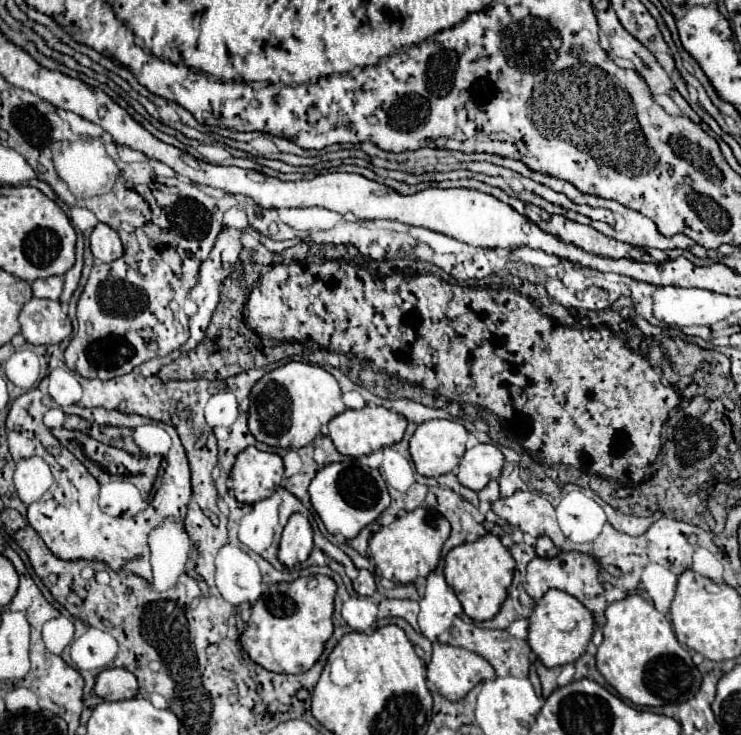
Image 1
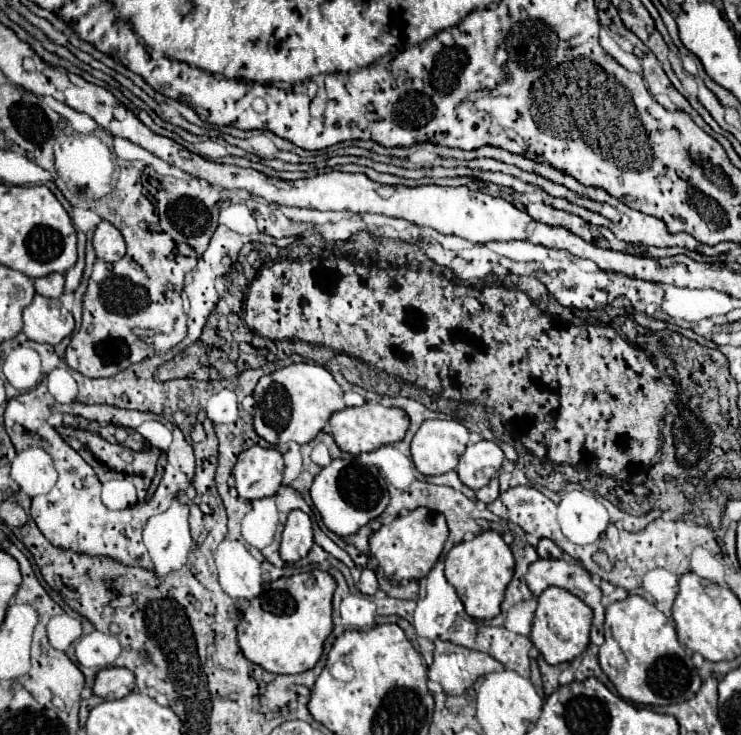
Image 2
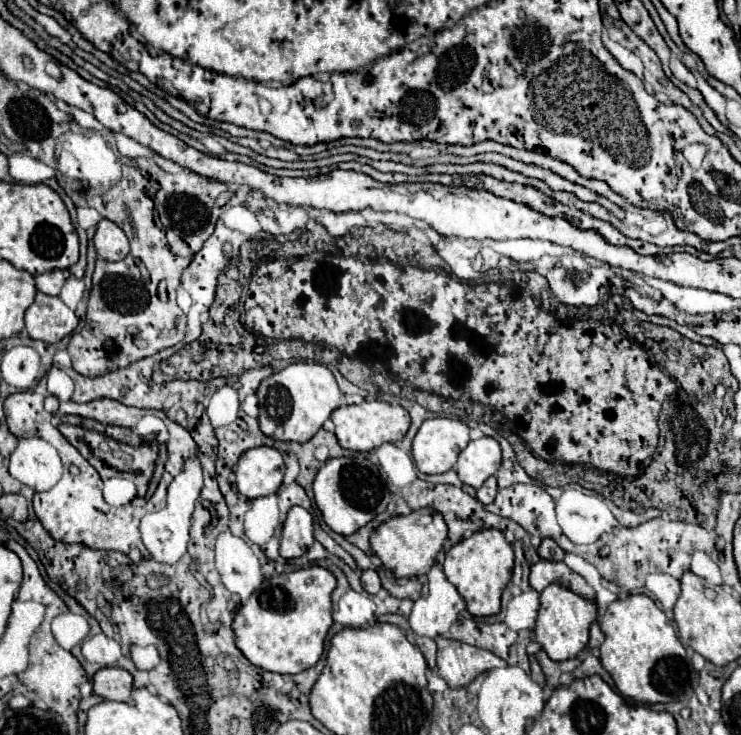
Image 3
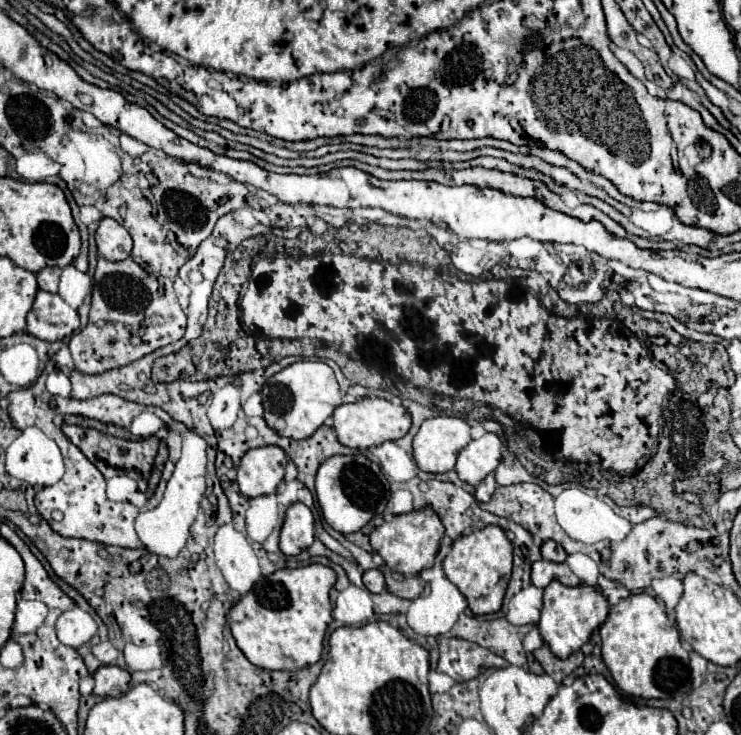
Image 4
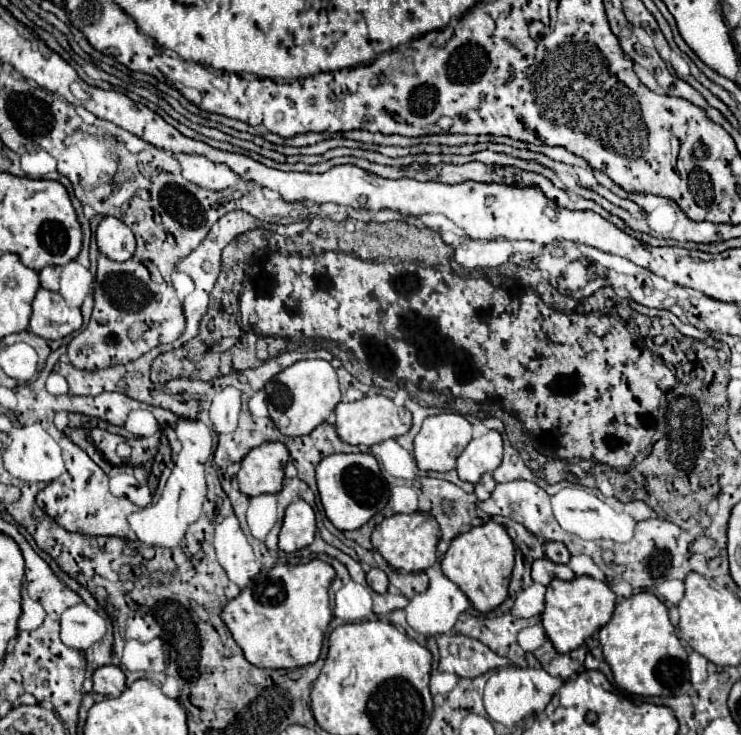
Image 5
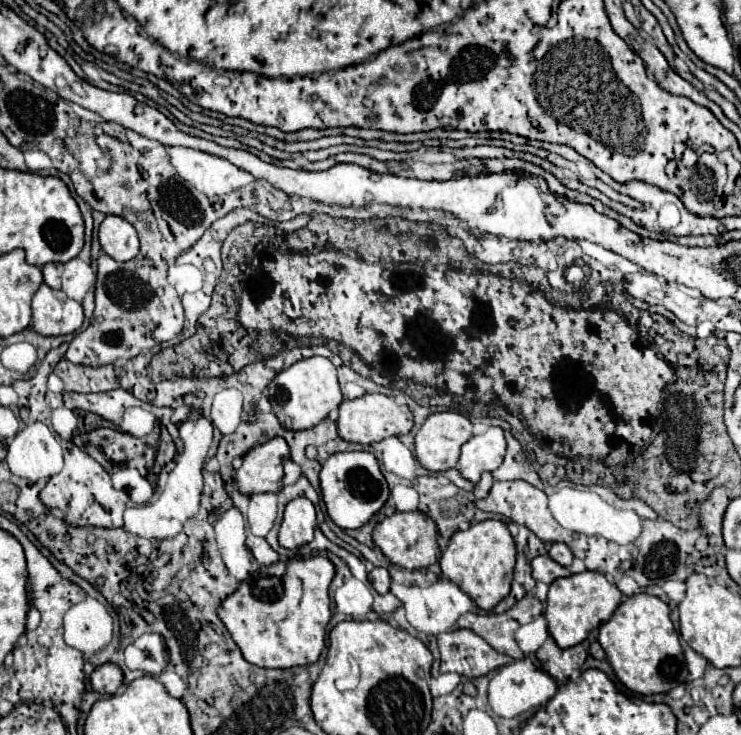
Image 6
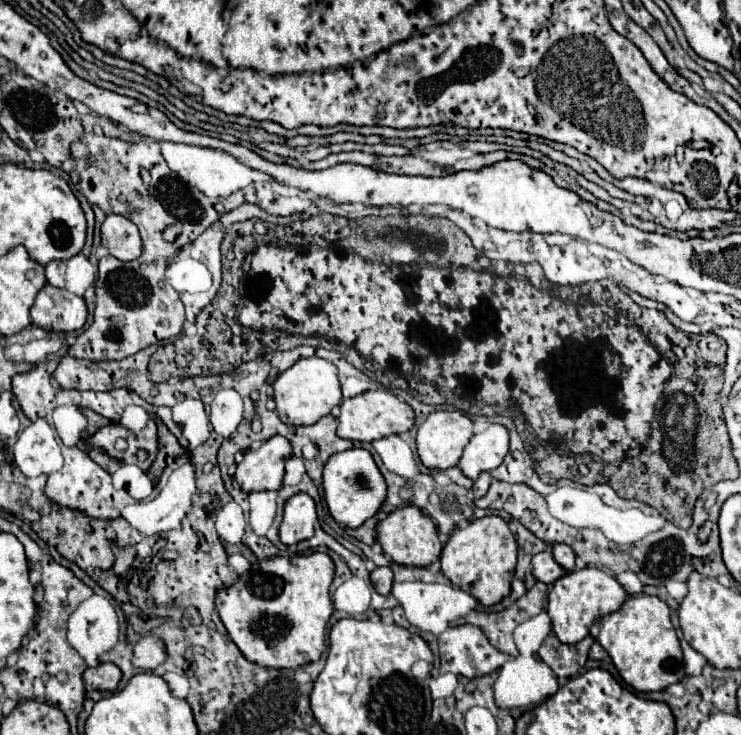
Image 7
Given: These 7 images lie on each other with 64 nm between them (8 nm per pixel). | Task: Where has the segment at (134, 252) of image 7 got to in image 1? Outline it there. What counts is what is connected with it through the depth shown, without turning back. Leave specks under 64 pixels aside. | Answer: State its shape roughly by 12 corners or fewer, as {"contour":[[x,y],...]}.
{"contour":[[98,224],[90,250],[100,262],[122,258],[122,240],[108,224]]}

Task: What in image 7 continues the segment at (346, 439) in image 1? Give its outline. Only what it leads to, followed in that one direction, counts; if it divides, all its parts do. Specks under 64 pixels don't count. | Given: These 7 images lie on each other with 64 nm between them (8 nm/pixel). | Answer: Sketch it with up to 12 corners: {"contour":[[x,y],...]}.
{"contour":[[386,390],[342,400],[338,436],[374,442],[414,426]]}

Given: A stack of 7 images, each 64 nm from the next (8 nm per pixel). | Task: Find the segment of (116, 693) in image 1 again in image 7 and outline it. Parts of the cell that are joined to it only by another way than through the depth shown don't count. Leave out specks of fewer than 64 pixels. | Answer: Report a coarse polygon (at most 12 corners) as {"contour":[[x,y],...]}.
{"contour":[[116,664],[84,670],[84,682],[102,692],[116,690],[122,672]]}

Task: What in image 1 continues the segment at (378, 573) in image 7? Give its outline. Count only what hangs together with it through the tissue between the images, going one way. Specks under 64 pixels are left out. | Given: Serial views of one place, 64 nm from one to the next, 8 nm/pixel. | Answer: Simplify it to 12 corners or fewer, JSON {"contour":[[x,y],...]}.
{"contour":[[360,570],[354,590],[362,596],[376,592],[374,574]]}

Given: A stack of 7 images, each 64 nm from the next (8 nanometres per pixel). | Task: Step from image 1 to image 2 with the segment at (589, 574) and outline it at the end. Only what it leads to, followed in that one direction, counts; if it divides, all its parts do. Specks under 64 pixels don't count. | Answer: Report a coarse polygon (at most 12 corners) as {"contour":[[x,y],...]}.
{"contour":[[536,560],[526,574],[540,596],[558,586],[594,610],[590,644],[604,642],[602,592],[582,566]]}

